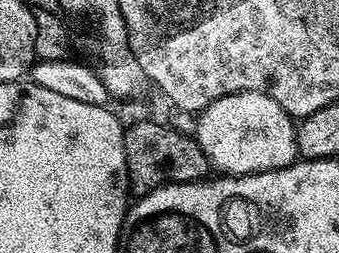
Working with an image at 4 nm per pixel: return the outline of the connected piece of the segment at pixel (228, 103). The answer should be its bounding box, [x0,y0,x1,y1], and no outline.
[196,92,299,176]

